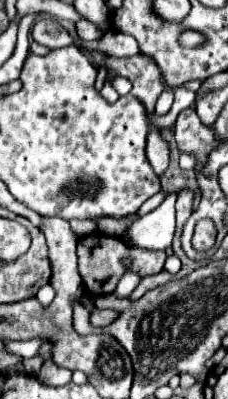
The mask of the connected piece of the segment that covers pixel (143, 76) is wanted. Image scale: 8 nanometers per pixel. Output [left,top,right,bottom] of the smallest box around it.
[92,50,164,118]

